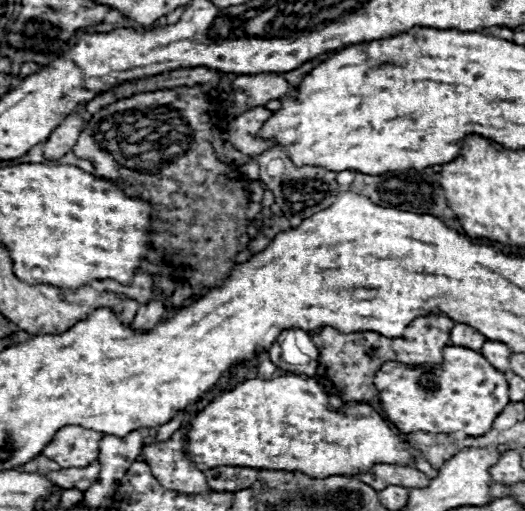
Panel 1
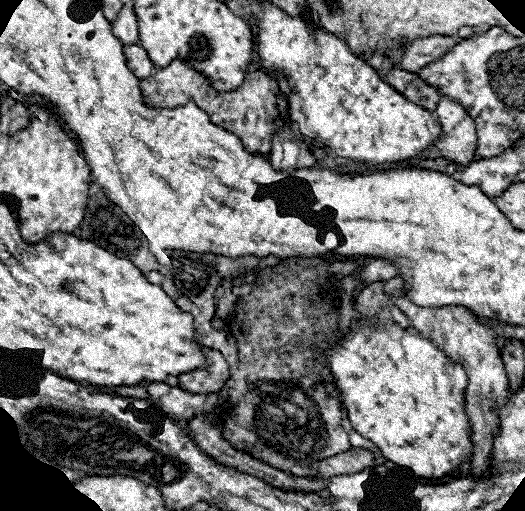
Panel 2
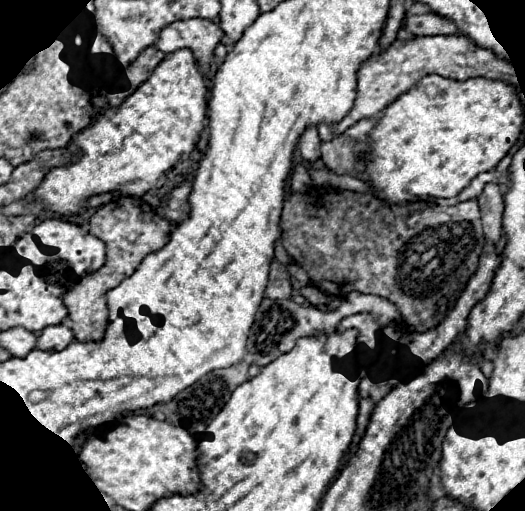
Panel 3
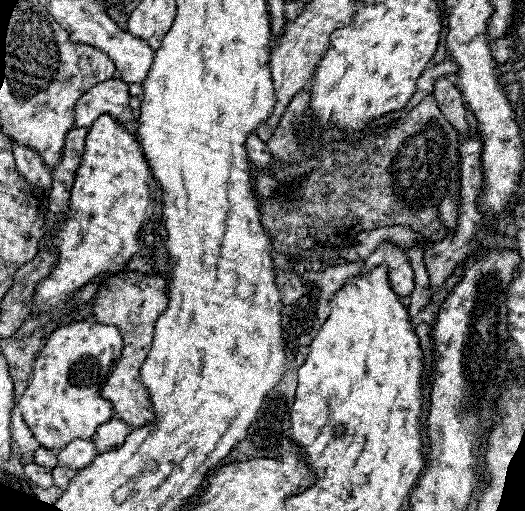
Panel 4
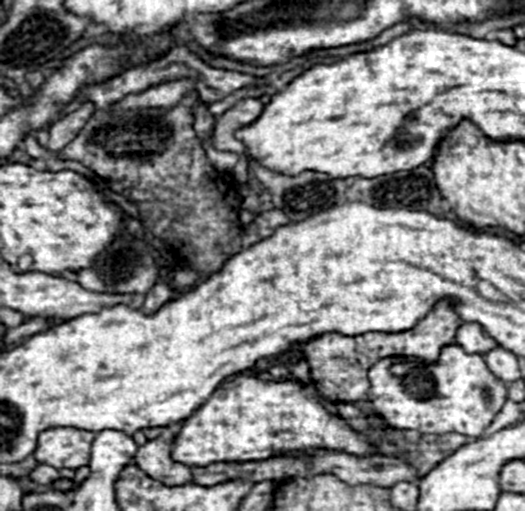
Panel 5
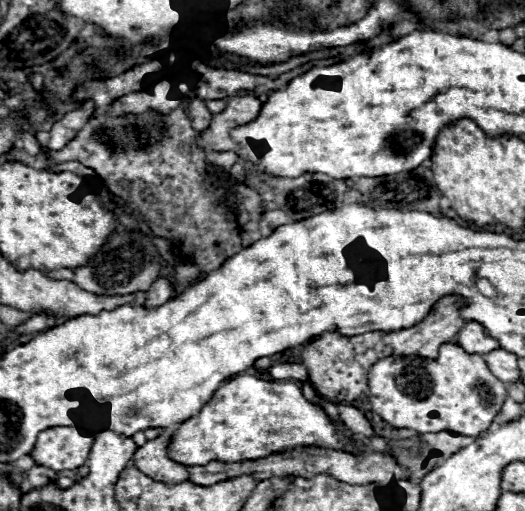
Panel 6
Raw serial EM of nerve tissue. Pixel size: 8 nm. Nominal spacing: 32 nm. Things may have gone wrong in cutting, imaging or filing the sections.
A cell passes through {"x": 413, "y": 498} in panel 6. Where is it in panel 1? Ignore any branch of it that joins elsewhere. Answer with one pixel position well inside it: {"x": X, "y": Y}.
{"x": 394, "y": 497}

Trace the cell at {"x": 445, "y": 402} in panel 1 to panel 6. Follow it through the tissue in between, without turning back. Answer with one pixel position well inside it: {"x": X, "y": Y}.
{"x": 456, "y": 393}

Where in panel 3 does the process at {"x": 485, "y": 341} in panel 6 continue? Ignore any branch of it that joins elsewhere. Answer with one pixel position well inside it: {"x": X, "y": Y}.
{"x": 56, "y": 337}

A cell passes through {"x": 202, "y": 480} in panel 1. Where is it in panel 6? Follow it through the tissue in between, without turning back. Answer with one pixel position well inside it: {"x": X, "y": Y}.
{"x": 152, "y": 459}

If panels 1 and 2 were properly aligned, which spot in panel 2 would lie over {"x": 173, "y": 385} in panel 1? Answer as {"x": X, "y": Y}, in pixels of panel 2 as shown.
{"x": 405, "y": 196}

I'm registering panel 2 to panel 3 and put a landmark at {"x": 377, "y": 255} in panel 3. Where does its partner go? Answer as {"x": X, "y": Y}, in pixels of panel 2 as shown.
{"x": 279, "y": 360}

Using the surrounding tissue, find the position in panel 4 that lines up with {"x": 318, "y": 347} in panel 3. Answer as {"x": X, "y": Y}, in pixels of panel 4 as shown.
{"x": 353, "y": 300}

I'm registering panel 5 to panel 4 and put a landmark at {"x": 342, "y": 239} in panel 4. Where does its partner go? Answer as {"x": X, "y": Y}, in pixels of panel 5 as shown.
{"x": 231, "y": 184}

